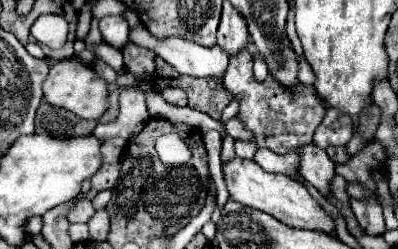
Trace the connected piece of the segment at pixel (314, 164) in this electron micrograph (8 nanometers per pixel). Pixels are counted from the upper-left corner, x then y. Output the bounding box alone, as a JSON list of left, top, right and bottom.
[301,144,337,198]

